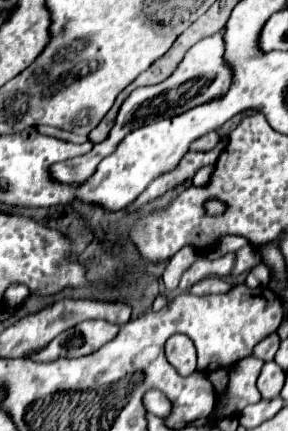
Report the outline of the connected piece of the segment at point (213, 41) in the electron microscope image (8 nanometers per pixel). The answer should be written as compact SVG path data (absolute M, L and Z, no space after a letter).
M220 31L218 35L210 35L202 41L198 41L186 55L184 59L180 61L180 65L176 67L176 71L162 83L158 85L150 85L150 87L138 87L134 89L126 101L122 103L120 111L118 111L118 117L116 117L116 123L112 127L112 131L108 133L108 137L102 141L102 143L96 143L92 147L92 151L88 151L86 155L82 157L74 157L70 159L66 165L64 163L58 163L58 165L52 165L50 167L50 175L62 183L78 183L78 181L84 181L86 177L90 177L90 173L94 173L98 161L106 155L110 155L118 143L128 135L132 133L134 129L138 127L144 127L144 125L150 125L158 119L166 119L166 117L174 117L178 113L184 113L186 109L192 109L194 105L202 105L214 97L220 97L228 85L230 85L230 69L226 67L226 63L222 61L222 49L224 49L224 41L222 41L222 33Z

